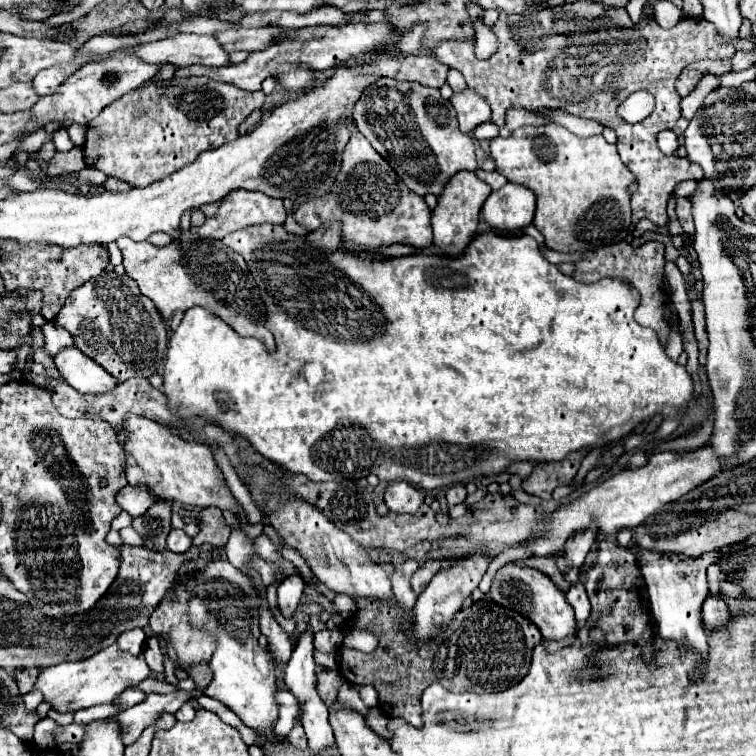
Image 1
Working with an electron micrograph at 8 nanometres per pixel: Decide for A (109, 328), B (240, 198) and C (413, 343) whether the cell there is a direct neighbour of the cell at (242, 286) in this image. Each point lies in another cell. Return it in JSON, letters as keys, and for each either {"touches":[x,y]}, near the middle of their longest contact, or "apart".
{"A":{"touches":[146,297]},"B":{"touches":[204,237]},"C":{"touches":[236,331]}}

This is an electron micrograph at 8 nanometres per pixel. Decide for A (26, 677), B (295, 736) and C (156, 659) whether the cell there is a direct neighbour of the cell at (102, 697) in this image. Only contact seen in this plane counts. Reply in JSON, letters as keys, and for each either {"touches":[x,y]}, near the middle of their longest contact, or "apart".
{"A":{"touches":[36,678]},"B":"apart","C":{"touches":[146,662]}}

